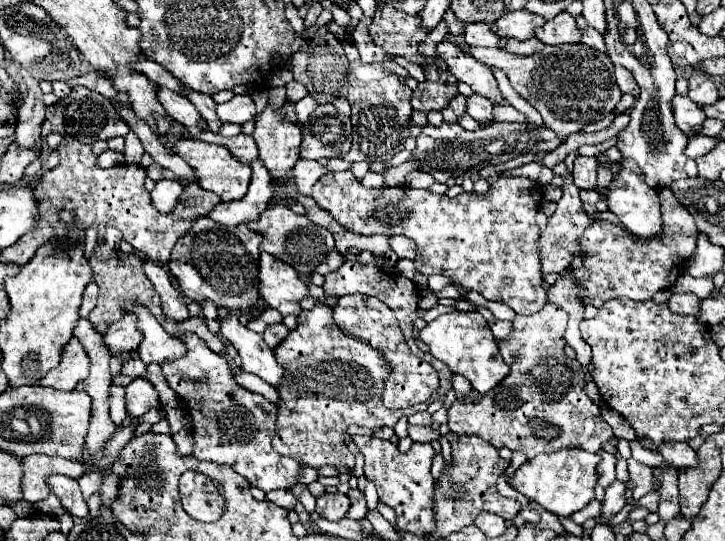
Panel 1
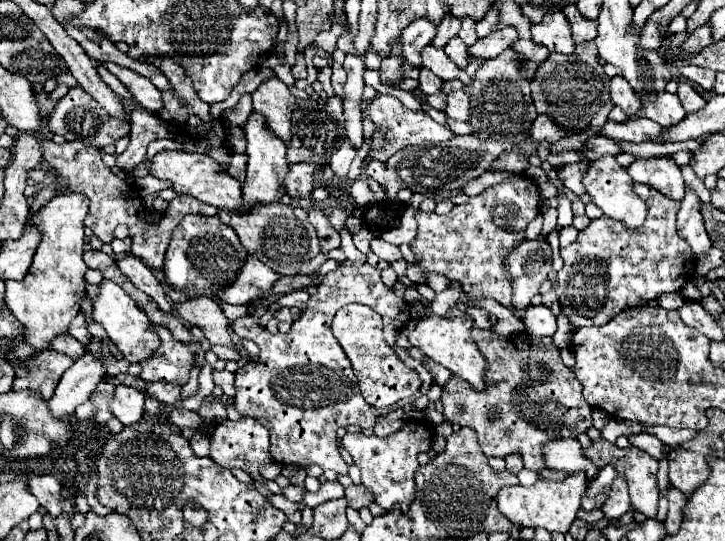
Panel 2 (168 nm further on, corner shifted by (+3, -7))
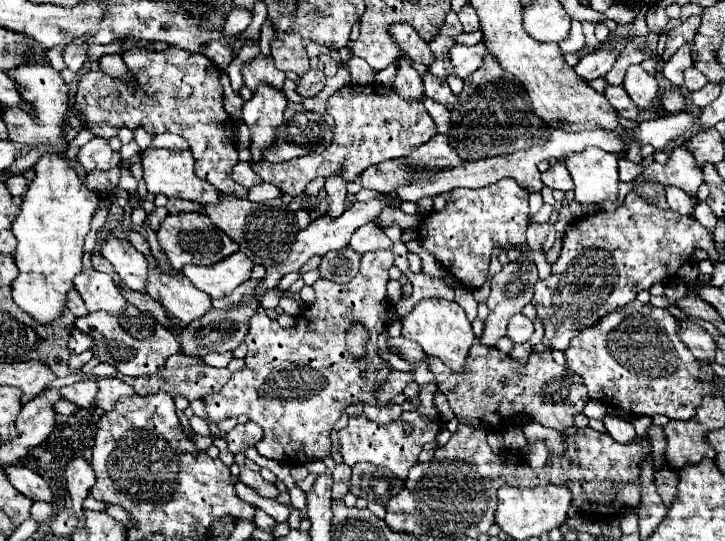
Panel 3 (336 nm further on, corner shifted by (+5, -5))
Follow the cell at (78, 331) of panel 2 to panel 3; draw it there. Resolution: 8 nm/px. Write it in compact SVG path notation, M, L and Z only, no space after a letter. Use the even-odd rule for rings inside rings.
M72 328L70 342L68 342L68 350L70 350L72 354L80 354L80 352L84 352L84 350L90 350L90 348L92 348L92 342L94 342L94 338L92 338L90 334L84 334L84 332Z

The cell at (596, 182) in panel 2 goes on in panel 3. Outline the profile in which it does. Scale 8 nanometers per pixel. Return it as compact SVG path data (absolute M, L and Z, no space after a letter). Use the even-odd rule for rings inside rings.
M588 148L582 150L578 154L568 154L566 158L566 166L568 172L572 174L574 180L574 196L580 204L602 204L602 202L612 202L618 204L618 158L616 154L610 154L606 150L598 150L598 148Z

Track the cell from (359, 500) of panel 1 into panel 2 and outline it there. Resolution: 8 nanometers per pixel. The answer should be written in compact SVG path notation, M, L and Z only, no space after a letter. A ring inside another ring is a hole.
M352 484L346 488L346 500L348 500L348 506L360 510L362 506L370 506L374 502L374 494L364 486L364 484Z

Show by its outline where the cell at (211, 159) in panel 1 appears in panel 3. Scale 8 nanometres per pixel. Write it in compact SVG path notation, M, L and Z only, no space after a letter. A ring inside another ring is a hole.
M148 148L142 156L144 182L150 194L166 194L168 198L192 200L200 204L216 204L222 194L206 180L198 178L194 172L194 156L190 150L168 150L168 148Z

